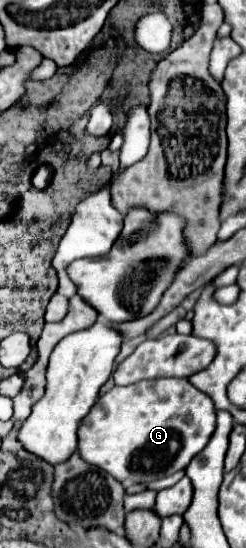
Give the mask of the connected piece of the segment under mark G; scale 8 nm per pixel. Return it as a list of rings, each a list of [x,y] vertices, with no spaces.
[[[188,378],[142,380],[130,386],[114,386],[110,392],[98,398],[78,428],[78,452],[86,462],[106,470],[120,482],[130,480],[136,484],[148,484],[186,468],[188,462],[208,444],[214,428],[216,408],[212,398],[194,388]]]

